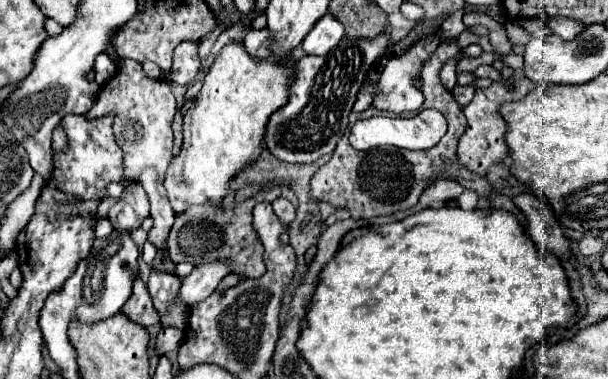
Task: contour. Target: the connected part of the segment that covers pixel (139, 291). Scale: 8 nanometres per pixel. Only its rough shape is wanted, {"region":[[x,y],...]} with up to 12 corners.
{"region":[[135,279],[121,313],[143,327],[159,323],[147,285]]}

